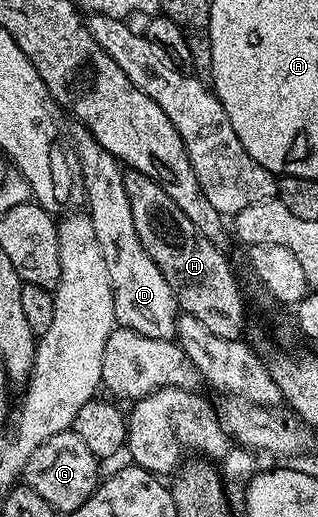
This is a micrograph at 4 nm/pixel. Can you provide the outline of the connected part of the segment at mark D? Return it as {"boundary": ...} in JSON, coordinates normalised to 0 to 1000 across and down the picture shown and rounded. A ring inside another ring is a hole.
{"boundary":[[[258,244],[239,250],[236,271],[248,280],[239,286],[233,280],[230,294],[242,304],[242,333],[255,342],[255,364],[274,369],[270,400],[292,429],[292,453],[305,453],[330,515],[343,515],[362,625],[431,646],[456,646],[456,654],[550,658],[569,598],[519,530],[494,522],[494,507],[469,499],[456,476],[443,476],[443,460],[431,456],[418,398],[406,398],[406,375],[393,375],[390,319],[292,267],[283,251]]]}

